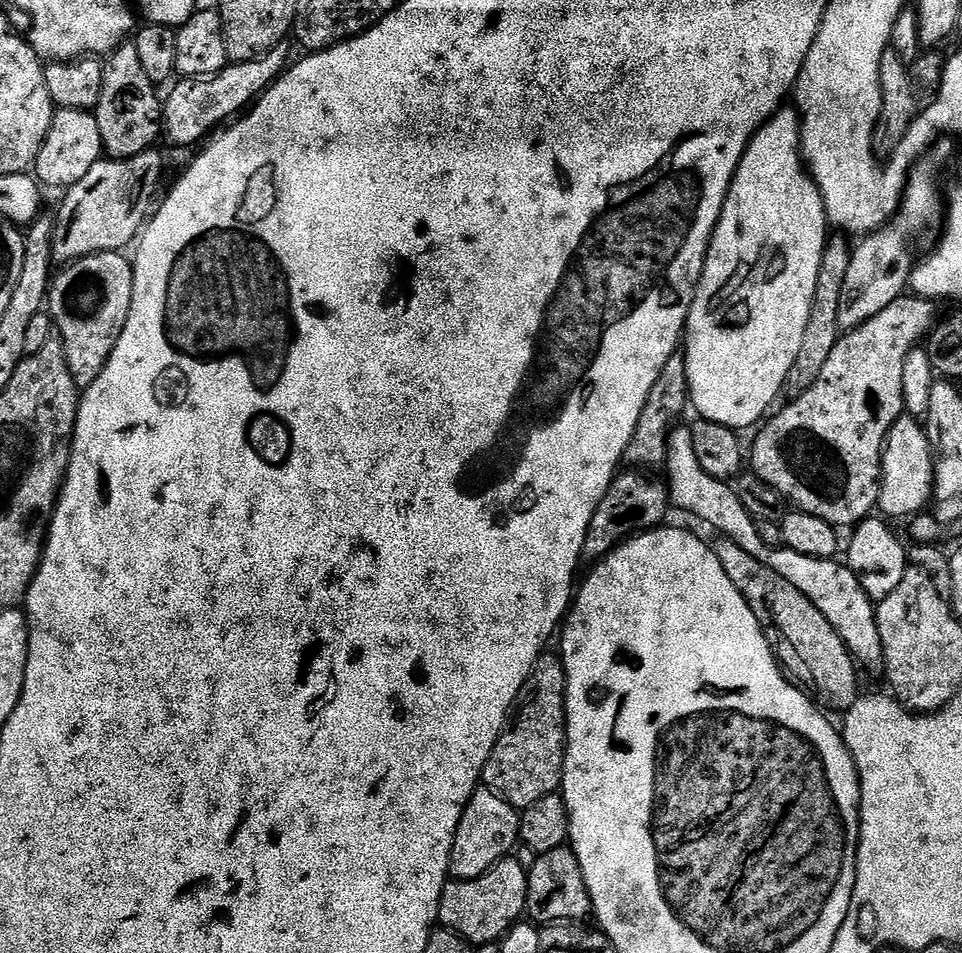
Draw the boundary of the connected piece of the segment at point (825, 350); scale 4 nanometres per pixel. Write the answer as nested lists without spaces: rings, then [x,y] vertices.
[[[831,237],[827,247],[824,248],[822,266],[819,267],[818,272],[818,286],[815,287],[814,302],[811,303],[810,318],[807,319],[806,331],[802,334],[801,349],[798,350],[798,355],[794,358],[794,366],[790,368],[790,374],[787,376],[785,393],[792,400],[814,386],[842,334],[842,329],[838,326],[838,307],[841,306],[842,286],[845,285],[847,271],[850,268],[852,246],[845,237],[837,237]]]

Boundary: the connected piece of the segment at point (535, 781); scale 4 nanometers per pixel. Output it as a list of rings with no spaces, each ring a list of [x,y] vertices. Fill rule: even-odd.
[[[541,655],[528,675],[528,681],[516,699],[514,711],[509,715],[482,773],[483,787],[510,802],[517,810],[534,806],[538,798],[553,795],[564,779],[564,695],[568,687],[559,655],[548,655]]]

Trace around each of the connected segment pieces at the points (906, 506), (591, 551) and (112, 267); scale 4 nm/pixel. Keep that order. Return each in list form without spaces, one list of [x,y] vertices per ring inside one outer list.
[[[907,414],[900,416],[898,422],[888,431],[884,442],[884,460],[880,464],[880,503],[879,511],[885,517],[915,517],[925,511],[924,503],[934,496],[936,465],[932,459],[932,444],[928,441],[925,425],[919,419]]]
[[[640,470],[621,471],[613,479],[608,492],[602,498],[594,518],[590,522],[590,530],[586,534],[583,559],[595,562],[607,556],[616,547],[621,539],[620,528],[632,528],[628,530],[647,530],[659,528],[665,523],[670,509],[670,497],[668,485],[663,479],[655,480],[655,475],[645,474]]]
[[[99,252],[93,256],[84,256],[81,260],[73,260],[72,263],[63,265],[53,275],[52,286],[48,290],[50,312],[53,317],[58,318],[58,335],[64,342],[70,378],[74,378],[76,387],[81,390],[87,390],[100,377],[126,326],[134,286],[133,267],[133,261],[129,257],[127,260],[120,252]]]

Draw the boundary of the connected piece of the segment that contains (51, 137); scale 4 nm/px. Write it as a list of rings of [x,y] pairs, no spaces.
[[[62,108],[53,111],[52,125],[46,134],[46,140],[42,142],[42,146],[36,155],[34,176],[45,189],[60,188],[59,190],[67,190],[75,186],[78,182],[82,182],[82,178],[86,178],[87,172],[89,172],[104,155],[102,130],[98,130],[98,122],[96,121],[95,115],[93,115],[92,112]]]

